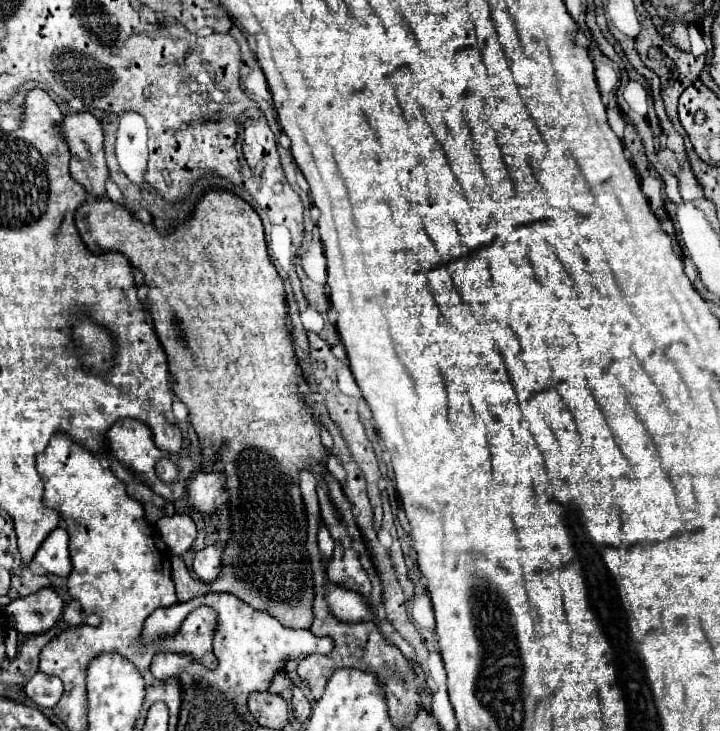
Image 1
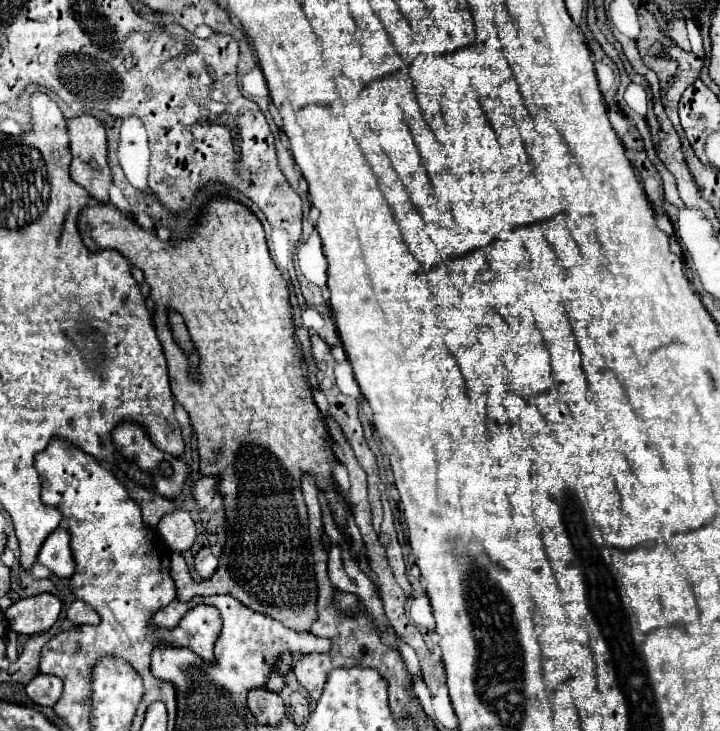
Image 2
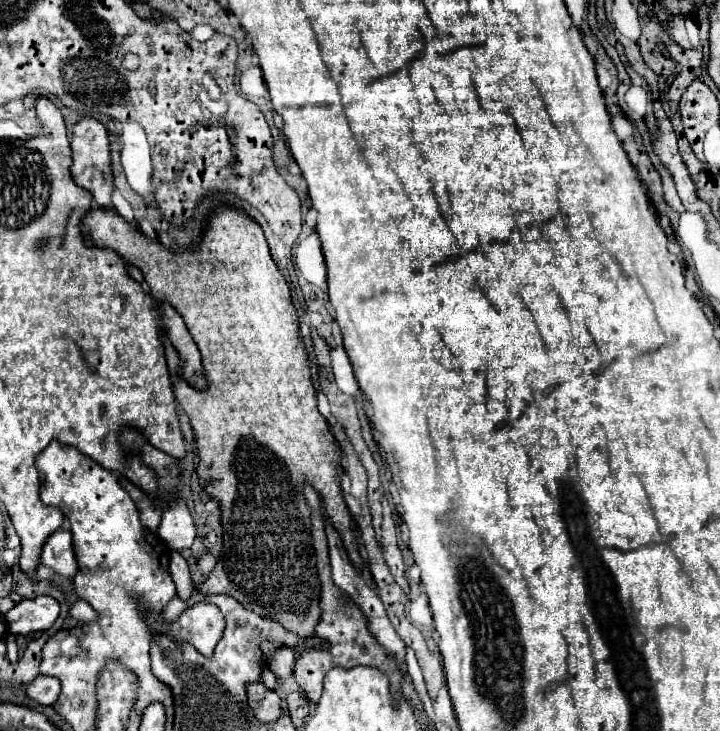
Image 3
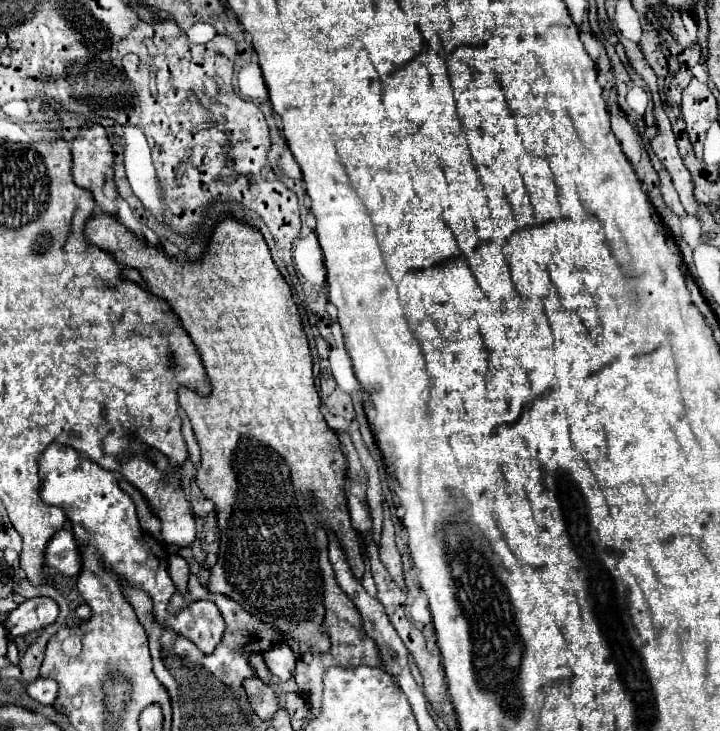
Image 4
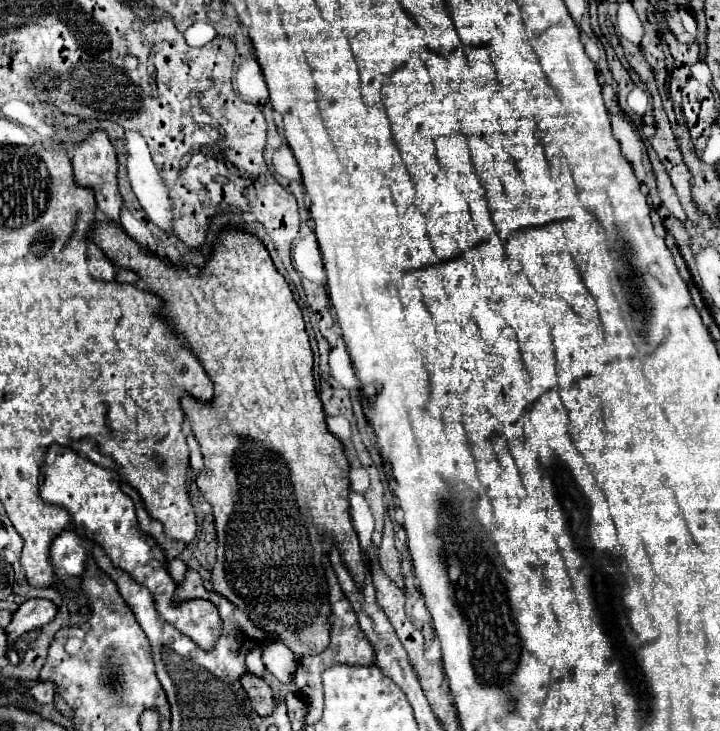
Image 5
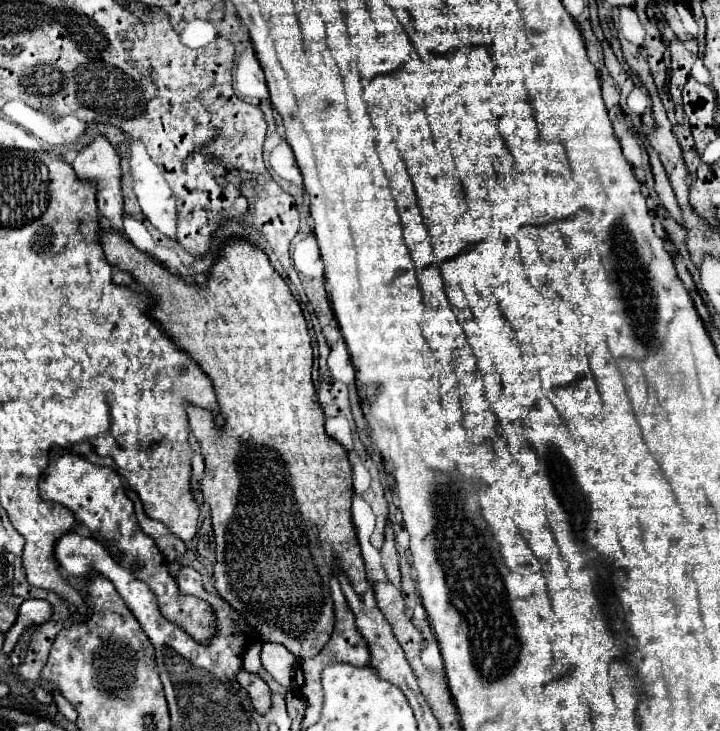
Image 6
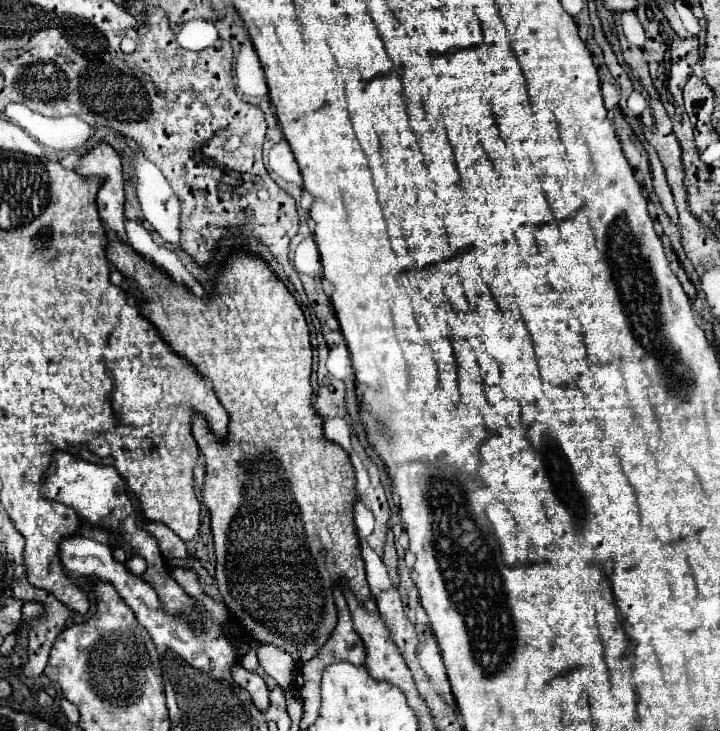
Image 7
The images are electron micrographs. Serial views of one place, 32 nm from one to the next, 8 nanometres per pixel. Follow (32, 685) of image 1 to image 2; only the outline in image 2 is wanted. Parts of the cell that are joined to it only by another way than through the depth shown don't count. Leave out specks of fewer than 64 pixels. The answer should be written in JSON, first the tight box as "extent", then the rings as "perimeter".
{"extent":[26,674,62,706],"perimeter":[[[36,674],[26,686],[26,694],[38,706],[54,706],[62,696],[62,680],[48,674]]]}

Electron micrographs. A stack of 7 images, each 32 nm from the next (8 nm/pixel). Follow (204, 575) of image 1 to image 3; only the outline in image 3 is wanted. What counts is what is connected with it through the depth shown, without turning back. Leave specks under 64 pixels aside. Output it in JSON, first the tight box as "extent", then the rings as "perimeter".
{"extent":[196,550,216,576],"perimeter":[[[204,550],[202,556],[200,556],[196,562],[198,562],[202,574],[206,574],[206,576],[208,576],[208,574],[214,570],[214,566],[216,566],[216,558],[214,558],[212,552],[208,552],[208,550]]]}

